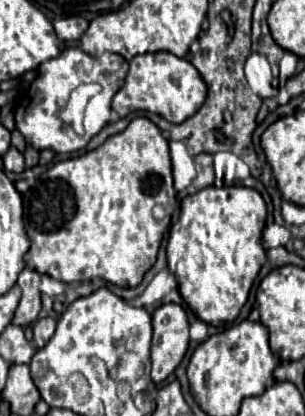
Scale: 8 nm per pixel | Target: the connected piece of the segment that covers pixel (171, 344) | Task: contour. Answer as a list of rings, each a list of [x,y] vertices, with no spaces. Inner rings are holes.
[[[167,303],[153,313],[153,347],[151,379],[165,381],[181,363],[189,347],[189,321],[181,305]]]

